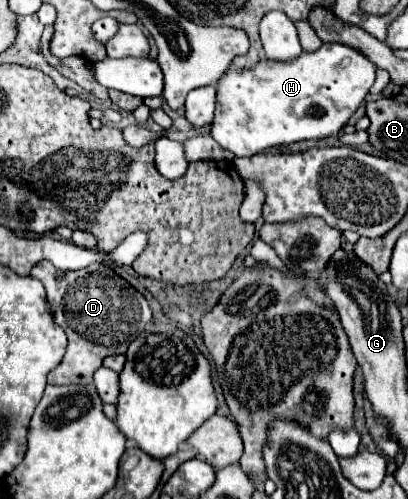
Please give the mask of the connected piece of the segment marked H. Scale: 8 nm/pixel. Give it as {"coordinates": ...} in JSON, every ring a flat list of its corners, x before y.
{"coordinates":[[324,43,314,53,302,51,300,59,294,59,292,63,268,63,268,59,262,59,256,67,246,71,228,69,218,81,218,101,216,115,212,121,212,137,236,157,252,157,268,147,336,135,368,95,374,77,376,65,370,63,356,49,344,47,340,43]]}

